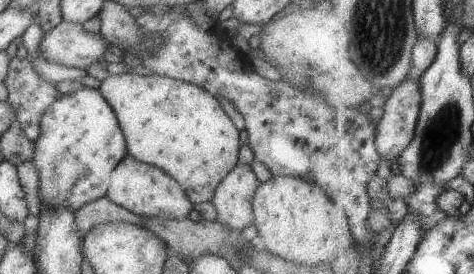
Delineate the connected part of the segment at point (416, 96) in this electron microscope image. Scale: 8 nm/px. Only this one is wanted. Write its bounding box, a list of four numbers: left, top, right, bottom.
[376,69,424,161]

